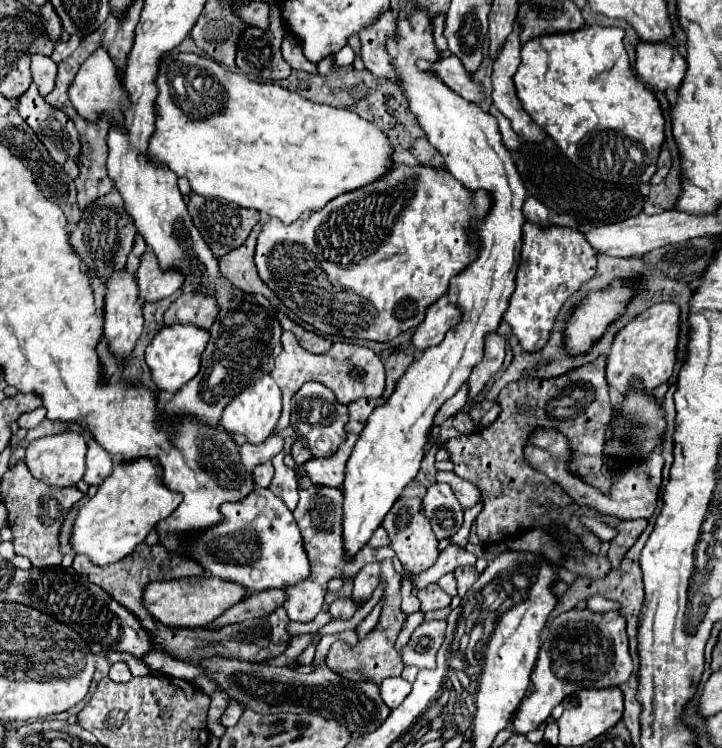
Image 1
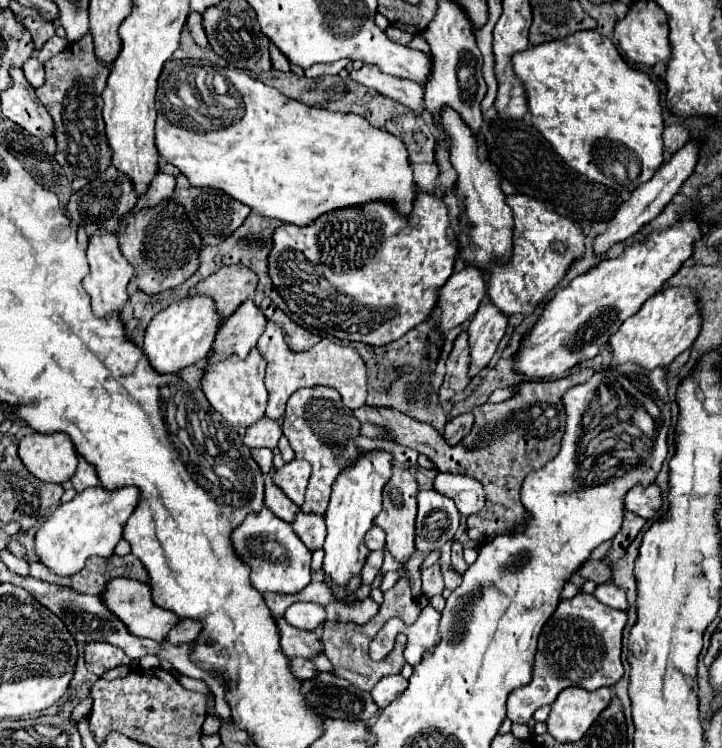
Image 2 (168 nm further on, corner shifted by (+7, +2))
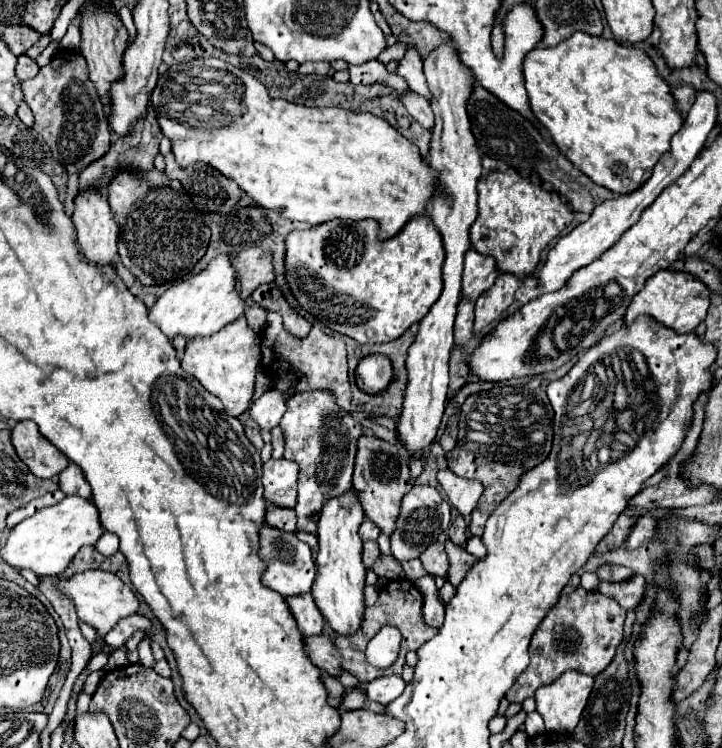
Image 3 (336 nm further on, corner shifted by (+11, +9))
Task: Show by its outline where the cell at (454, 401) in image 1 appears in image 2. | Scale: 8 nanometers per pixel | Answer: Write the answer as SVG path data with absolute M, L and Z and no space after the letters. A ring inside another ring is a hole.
M463 328L463 332L455 338L453 350L451 350L447 364L445 364L447 372L445 372L443 386L439 390L439 402L441 404L449 402L455 394L459 394L461 390L467 388L467 384L469 384L467 366L469 366L469 344L467 344L467 332Z

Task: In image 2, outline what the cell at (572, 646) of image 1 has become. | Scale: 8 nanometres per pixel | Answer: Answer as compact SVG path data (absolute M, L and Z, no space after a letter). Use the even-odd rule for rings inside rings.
M581 592L571 600L561 600L539 636L531 682L513 690L507 698L507 718L527 724L537 708L553 704L559 692L569 686L597 690L617 684L623 678L621 632L625 622L627 614L623 610L601 604L593 594Z

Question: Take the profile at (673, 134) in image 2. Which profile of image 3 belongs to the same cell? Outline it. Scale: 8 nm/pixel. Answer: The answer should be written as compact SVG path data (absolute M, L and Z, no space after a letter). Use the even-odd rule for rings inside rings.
M681 85L681 87L677 87L677 89L673 91L673 95L677 97L677 105L679 105L679 109L681 109L683 117L685 117L685 115L689 113L693 101L695 101L695 87L691 87L691 85Z

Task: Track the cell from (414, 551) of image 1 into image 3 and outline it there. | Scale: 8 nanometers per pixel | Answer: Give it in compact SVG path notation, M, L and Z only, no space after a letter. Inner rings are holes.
M361 435L357 441L353 487L357 491L367 519L371 519L385 535L391 535L395 529L395 519L399 515L401 499L413 487L413 481L409 477L409 459L401 453L397 445L383 441L375 435Z

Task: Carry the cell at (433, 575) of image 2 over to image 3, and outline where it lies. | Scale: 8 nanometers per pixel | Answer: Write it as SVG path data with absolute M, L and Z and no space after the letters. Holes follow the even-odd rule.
M433 543L425 553L421 553L421 563L423 567L435 575L435 577L445 577L447 575L447 569L449 569L449 559L447 559L447 553L445 553L445 545L443 543Z

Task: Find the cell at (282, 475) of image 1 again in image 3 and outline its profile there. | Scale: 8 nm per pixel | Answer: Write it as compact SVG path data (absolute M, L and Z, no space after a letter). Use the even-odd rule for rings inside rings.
M269 505L269 509L267 509L267 523L271 527L275 527L275 529L295 533L295 511Z

